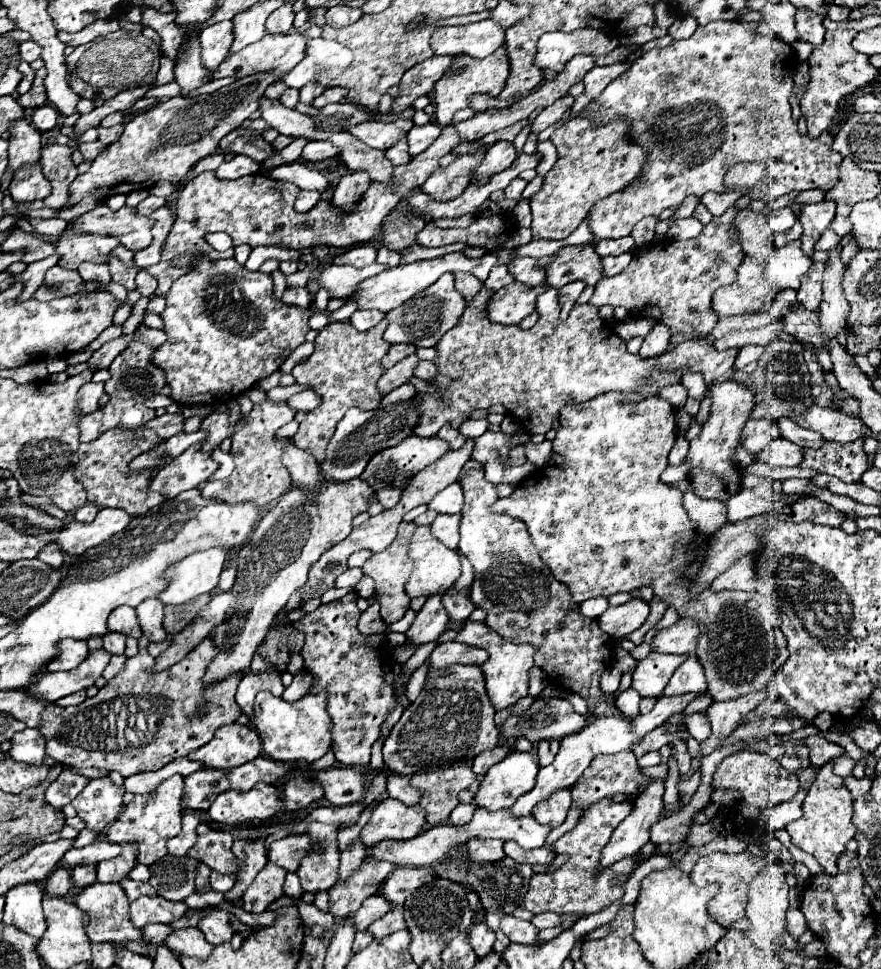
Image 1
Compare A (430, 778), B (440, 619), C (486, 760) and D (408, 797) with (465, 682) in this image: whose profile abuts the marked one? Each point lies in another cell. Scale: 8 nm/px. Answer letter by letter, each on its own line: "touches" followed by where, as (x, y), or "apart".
A: touches (439, 767)
B: apart
C: touches (484, 750)
D: touches (399, 774)

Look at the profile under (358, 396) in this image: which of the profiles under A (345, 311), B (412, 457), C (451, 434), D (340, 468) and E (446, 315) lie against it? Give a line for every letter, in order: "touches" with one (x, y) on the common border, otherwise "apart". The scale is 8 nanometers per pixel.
A: touches (339, 321)
B: apart
C: apart
D: touches (338, 423)
E: touches (384, 332)

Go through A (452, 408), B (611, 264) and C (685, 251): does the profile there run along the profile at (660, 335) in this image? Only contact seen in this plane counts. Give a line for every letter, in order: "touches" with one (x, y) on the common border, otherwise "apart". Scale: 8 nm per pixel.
A: touches (652, 357)
B: apart
C: touches (664, 324)

